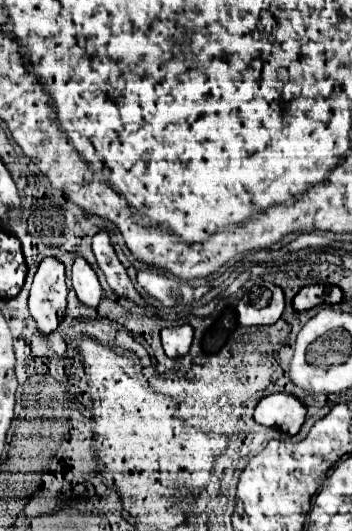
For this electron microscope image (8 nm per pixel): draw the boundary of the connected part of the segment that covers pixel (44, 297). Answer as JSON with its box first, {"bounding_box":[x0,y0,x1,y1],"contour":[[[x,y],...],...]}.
{"bounding_box":[29,258,67,334],"contour":[[[45,258],[33,278],[29,292],[29,312],[37,322],[41,334],[51,334],[57,330],[59,322],[65,316],[67,284],[65,268],[55,258]]]}

